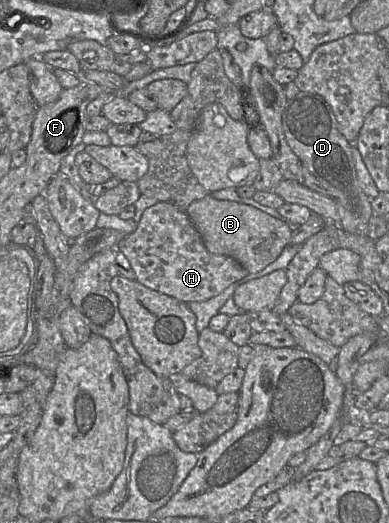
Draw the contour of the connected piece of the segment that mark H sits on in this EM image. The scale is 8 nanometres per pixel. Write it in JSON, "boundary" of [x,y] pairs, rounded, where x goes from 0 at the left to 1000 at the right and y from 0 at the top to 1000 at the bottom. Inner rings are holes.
{"boundary":[[[429,386],[378,398],[350,440],[303,467],[332,497],[352,537],[468,577],[519,577],[573,558],[640,522],[602,493],[540,484],[478,405]]]}

